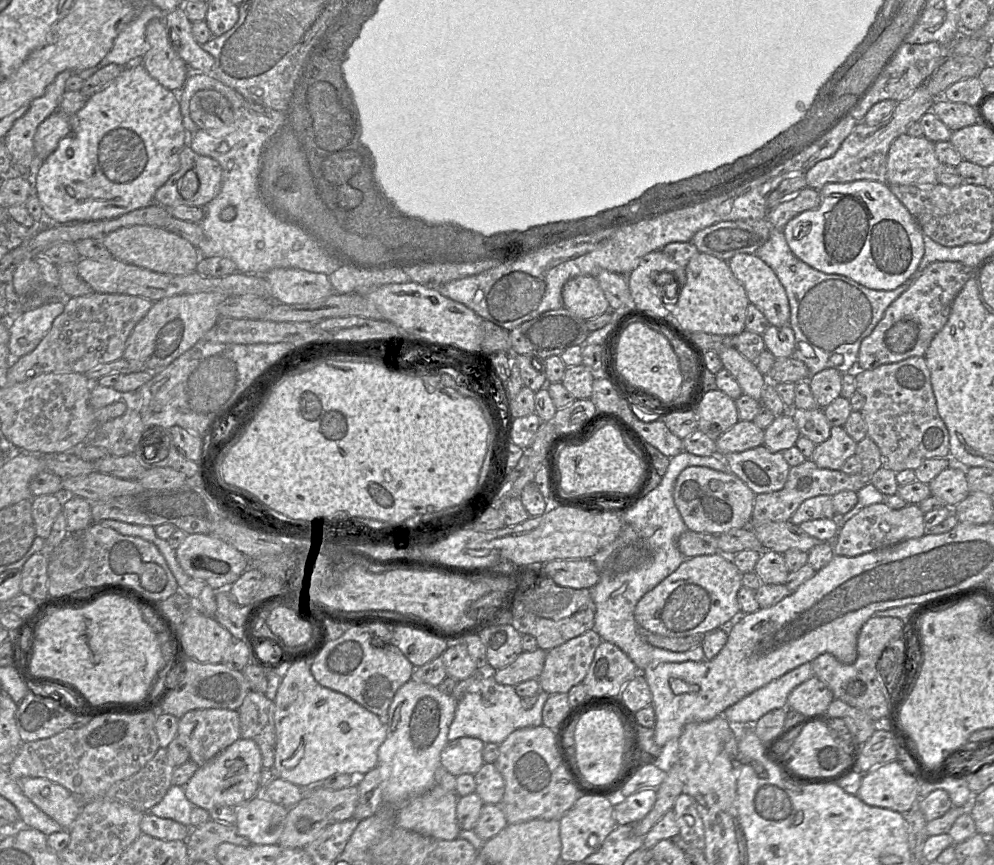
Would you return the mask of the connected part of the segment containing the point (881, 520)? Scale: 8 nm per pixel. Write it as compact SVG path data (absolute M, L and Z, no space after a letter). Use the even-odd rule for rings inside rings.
M885 503L864 507L843 524L837 541L833 545L834 554L854 557L901 541L922 537L926 534L923 518L924 513L916 504L908 504L902 509L891 509Z

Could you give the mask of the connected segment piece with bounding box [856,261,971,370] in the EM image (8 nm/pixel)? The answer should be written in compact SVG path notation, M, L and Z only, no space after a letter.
M941 261L927 266L919 278L886 309L872 333L860 344L856 370L871 370L884 364L925 355L934 336L945 326L953 302L971 276L971 269L960 262Z

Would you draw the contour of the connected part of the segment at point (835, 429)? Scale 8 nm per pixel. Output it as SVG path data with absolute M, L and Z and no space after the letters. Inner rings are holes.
M833 426L829 438L815 446L811 460L820 468L840 470L844 462L856 453L857 443L843 426Z

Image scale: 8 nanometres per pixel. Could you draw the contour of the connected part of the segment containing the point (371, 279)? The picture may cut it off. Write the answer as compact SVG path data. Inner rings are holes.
M344 264L328 276L335 293L367 295L381 286L412 282L401 268L363 269Z

